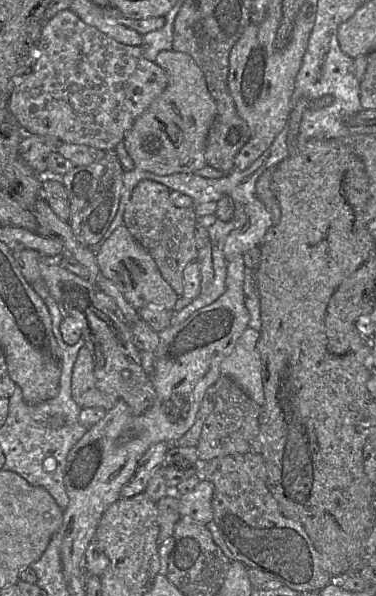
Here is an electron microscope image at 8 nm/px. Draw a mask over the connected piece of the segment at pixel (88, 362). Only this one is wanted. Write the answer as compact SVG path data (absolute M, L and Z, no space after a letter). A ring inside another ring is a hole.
M85 345L79 349L73 366L71 394L73 400L82 409L99 407L109 411L119 400L115 396L104 394L96 386L94 359Z

